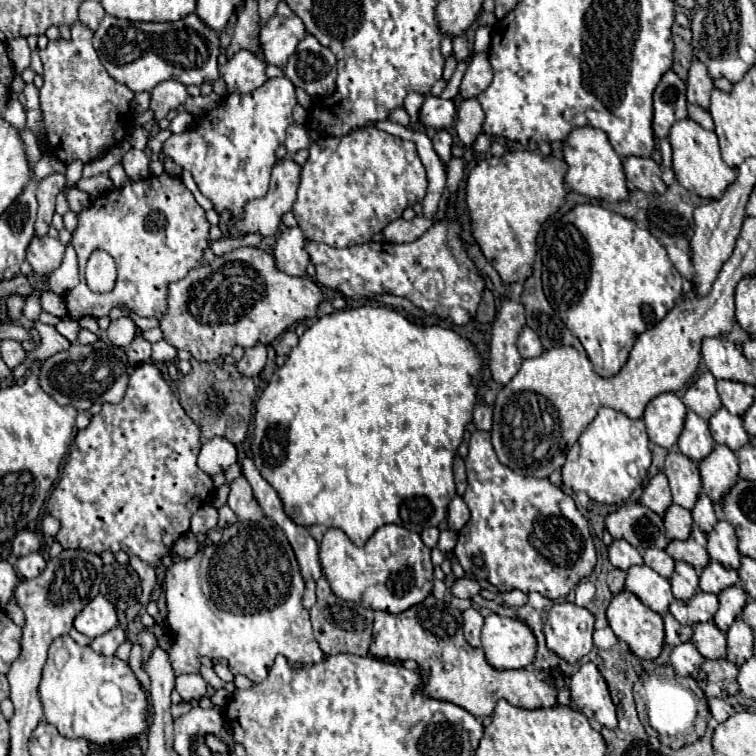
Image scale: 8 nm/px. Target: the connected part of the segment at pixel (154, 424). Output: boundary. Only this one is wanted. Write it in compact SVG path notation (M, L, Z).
M146 361L146 363L138 365L130 375L130 385L128 385L128 391L126 391L124 399L118 405L102 405L102 411L90 419L88 427L76 433L76 439L74 439L74 443L70 447L70 459L66 461L66 465L62 469L62 475L60 475L60 481L54 487L54 491L52 491L50 499L48 499L48 505L46 505L48 513L60 521L60 531L56 533L54 539L64 549L78 549L80 547L80 549L86 549L86 551L96 553L96 555L100 555L104 551L110 551L110 553L126 551L130 557L138 557L144 563L148 563L150 567L158 567L162 563L162 557L172 553L174 543L182 535L186 535L190 531L190 517L208 501L208 495L212 499L212 493L210 493L212 491L212 477L206 475L196 463L198 453L200 453L200 445L202 445L200 443L200 427L184 413L178 397L174 395L172 387L162 377L162 373L156 367L156 363L154 361Z

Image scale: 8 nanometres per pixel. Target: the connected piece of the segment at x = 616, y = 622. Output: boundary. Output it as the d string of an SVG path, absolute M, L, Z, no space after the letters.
M630 591L618 593L612 599L606 615L608 615L608 623L610 623L612 631L616 633L616 637L620 641L624 641L636 657L652 661L660 655L660 651L664 647L664 621L658 613L654 613L650 607L646 607L634 593L630 593Z

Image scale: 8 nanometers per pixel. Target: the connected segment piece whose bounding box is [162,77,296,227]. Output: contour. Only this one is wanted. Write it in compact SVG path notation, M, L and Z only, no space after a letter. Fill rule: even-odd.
M274 77L268 79L260 89L252 91L250 95L238 95L230 93L216 109L212 109L196 127L180 133L180 135L170 135L170 139L164 143L164 155L172 157L182 169L188 169L198 183L202 195L206 195L218 213L224 209L230 209L234 213L232 221L228 227L234 225L236 217L242 213L244 203L264 197L268 191L270 183L270 171L276 163L276 147L284 143L284 133L286 127L294 121L292 119L292 109L296 105L296 93L294 85L286 77Z

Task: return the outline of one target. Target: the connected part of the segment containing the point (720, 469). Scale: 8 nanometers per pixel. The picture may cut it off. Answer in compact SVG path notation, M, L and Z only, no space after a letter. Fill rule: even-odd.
M716 445L714 451L698 463L702 475L704 493L714 501L720 503L728 489L738 479L738 461L736 455L726 445Z

